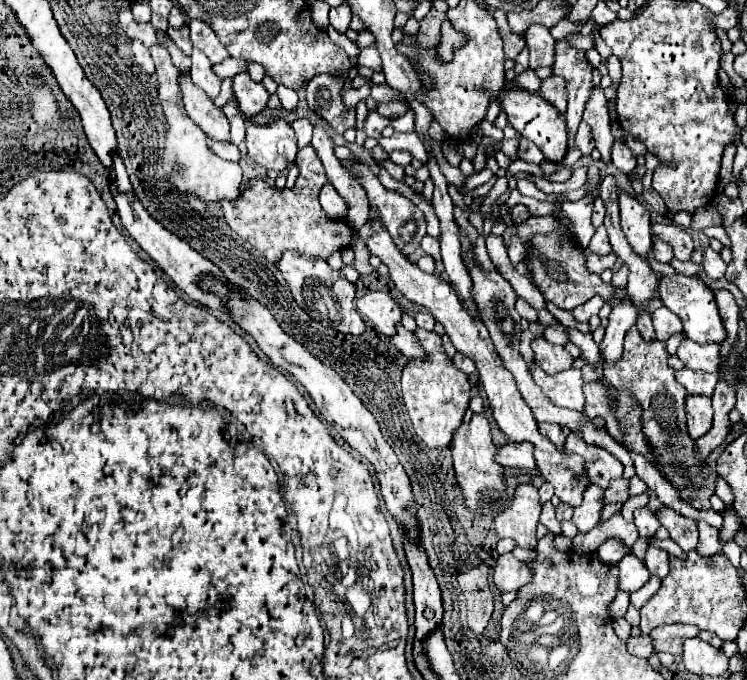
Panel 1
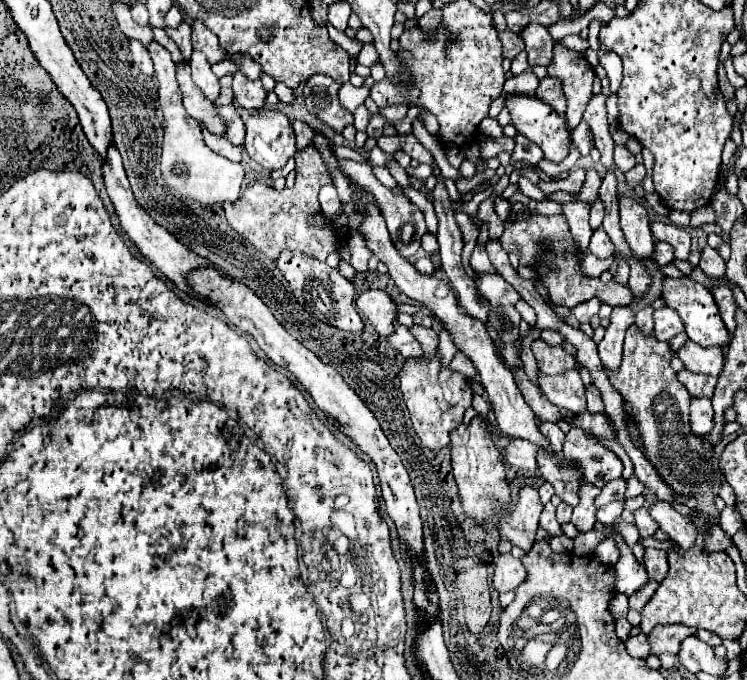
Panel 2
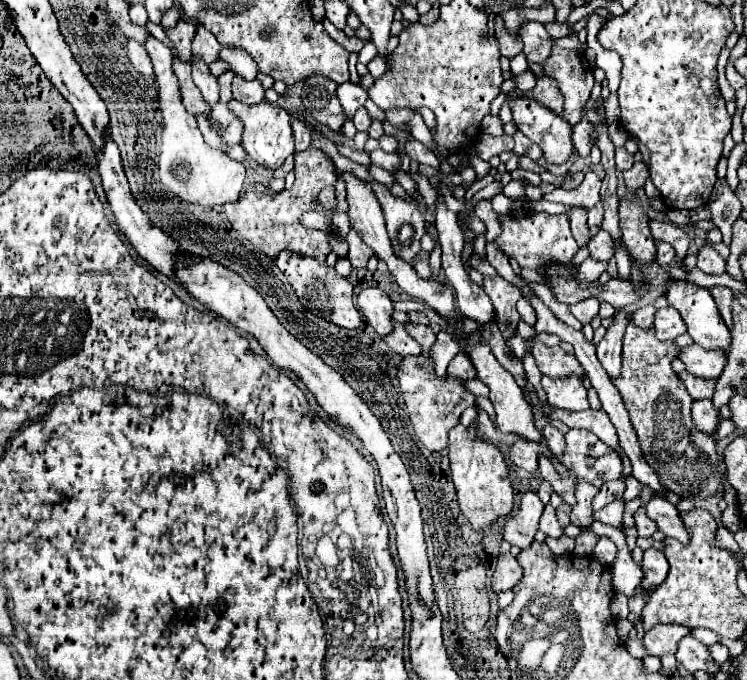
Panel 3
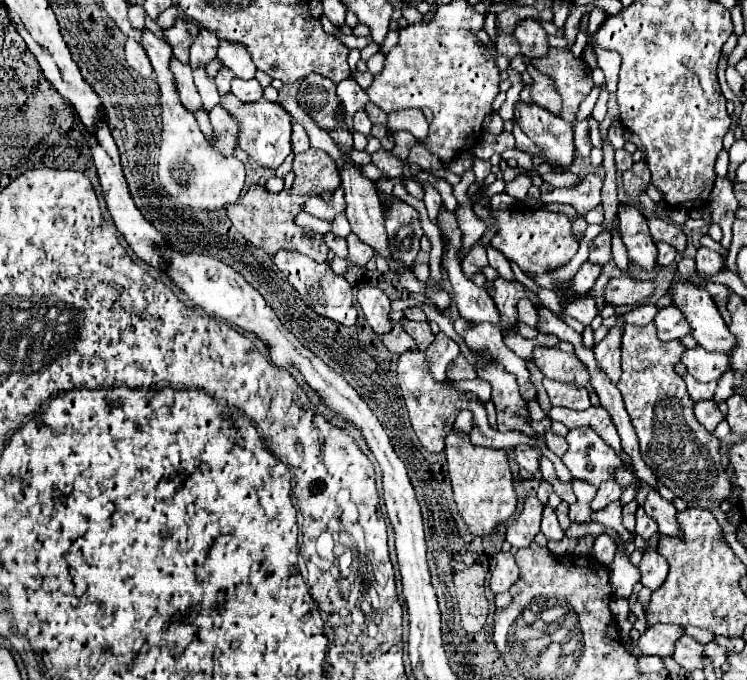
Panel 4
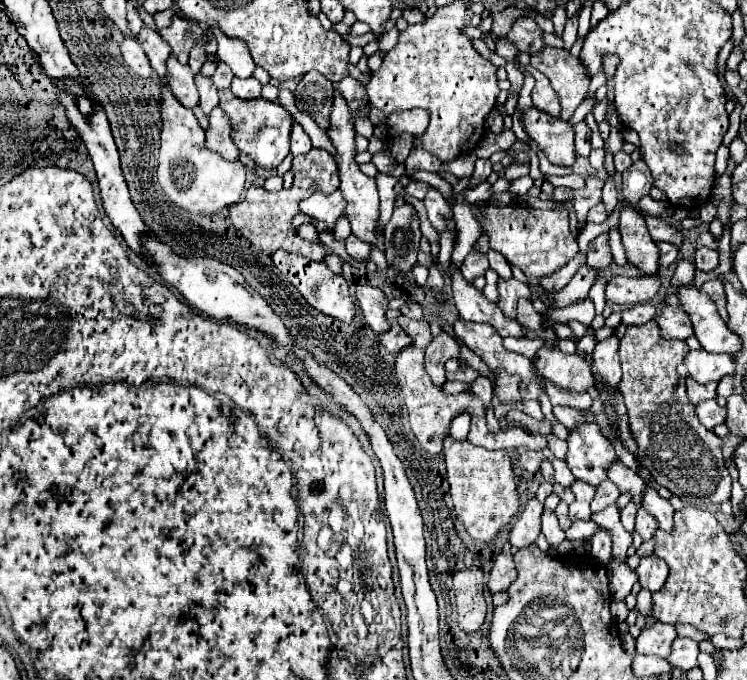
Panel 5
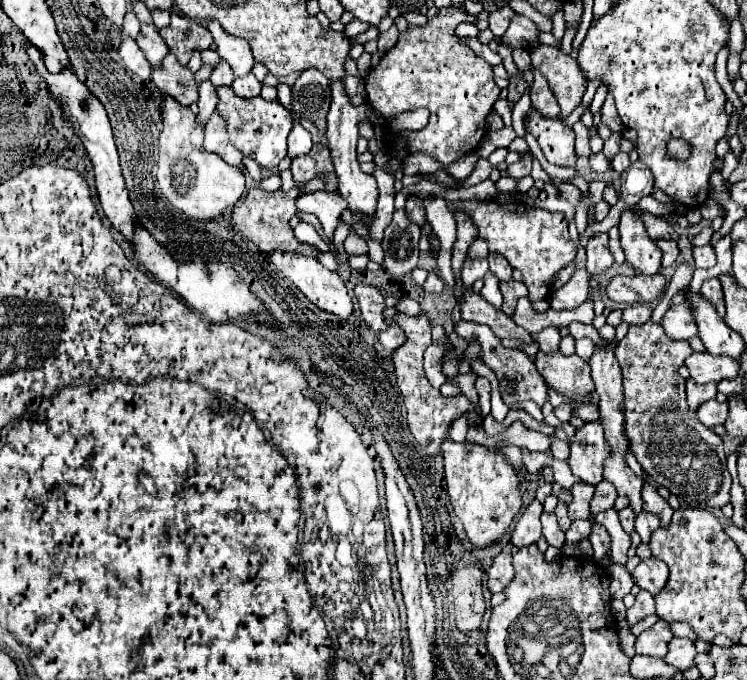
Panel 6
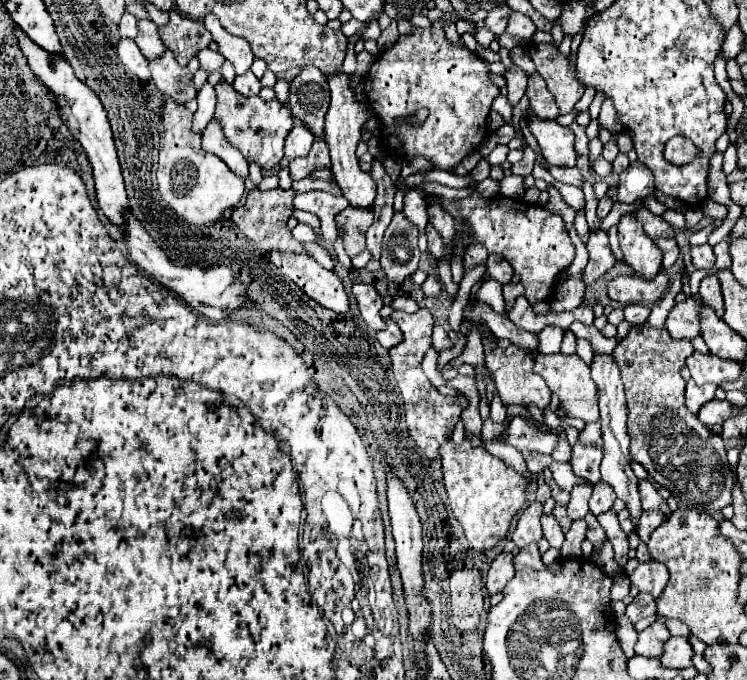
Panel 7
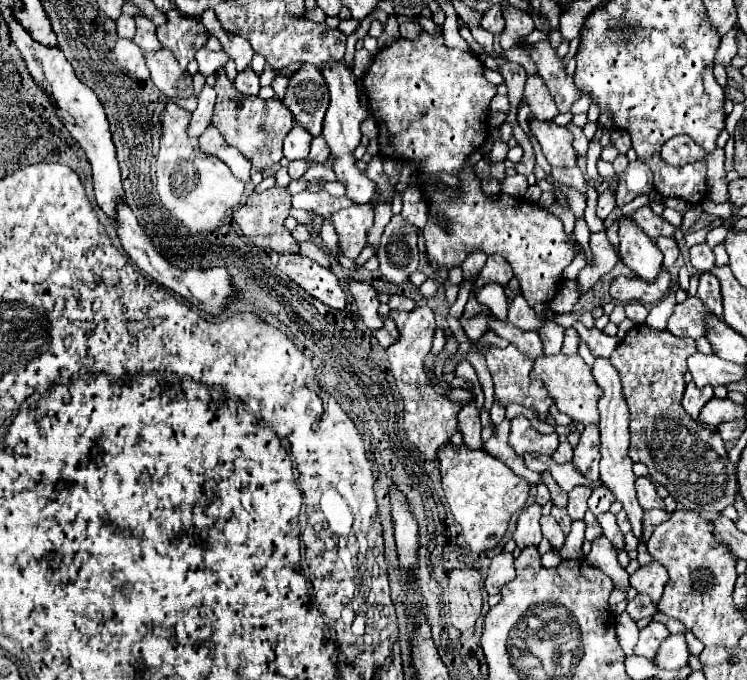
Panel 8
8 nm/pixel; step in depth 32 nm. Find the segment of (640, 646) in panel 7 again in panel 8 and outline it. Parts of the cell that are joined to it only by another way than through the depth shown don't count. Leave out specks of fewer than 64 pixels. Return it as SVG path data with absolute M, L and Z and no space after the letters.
M650 622L646 628L640 630L640 640L634 648L636 656L644 656L644 658L654 658L660 642L668 636L668 628L660 622Z

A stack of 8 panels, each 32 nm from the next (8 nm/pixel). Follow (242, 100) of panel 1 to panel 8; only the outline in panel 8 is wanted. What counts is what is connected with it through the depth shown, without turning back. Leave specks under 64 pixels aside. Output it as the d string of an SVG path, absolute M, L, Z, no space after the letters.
M246 68L242 72L238 72L238 76L234 78L234 86L240 94L246 96L254 96L260 90L260 82L258 82L258 74L252 68Z

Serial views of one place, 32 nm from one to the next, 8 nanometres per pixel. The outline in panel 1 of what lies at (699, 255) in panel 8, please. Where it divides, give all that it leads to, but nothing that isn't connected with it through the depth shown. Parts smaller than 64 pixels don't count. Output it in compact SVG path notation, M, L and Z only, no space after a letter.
M706 248L706 250L704 250L702 266L704 266L704 272L706 272L708 278L714 278L714 280L724 278L726 262L720 258L720 254L718 254L716 250L712 250L712 248Z

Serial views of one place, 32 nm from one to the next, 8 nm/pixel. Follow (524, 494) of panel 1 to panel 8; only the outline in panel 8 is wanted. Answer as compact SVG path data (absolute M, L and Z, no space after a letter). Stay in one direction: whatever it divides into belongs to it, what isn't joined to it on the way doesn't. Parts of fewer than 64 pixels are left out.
M535 502L520 512L516 530L512 534L512 538L516 540L520 550L528 548L528 546L538 546L538 542L542 540L543 536L539 523L541 510L542 506Z

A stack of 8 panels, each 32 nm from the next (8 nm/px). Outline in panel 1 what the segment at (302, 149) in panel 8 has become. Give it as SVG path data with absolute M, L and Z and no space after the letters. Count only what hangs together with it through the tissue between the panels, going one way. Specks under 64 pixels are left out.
M302 118L302 120L294 120L292 122L292 128L294 128L296 138L298 138L298 148L308 146L310 144L310 138L312 138L312 132L314 132L312 124L306 118Z

